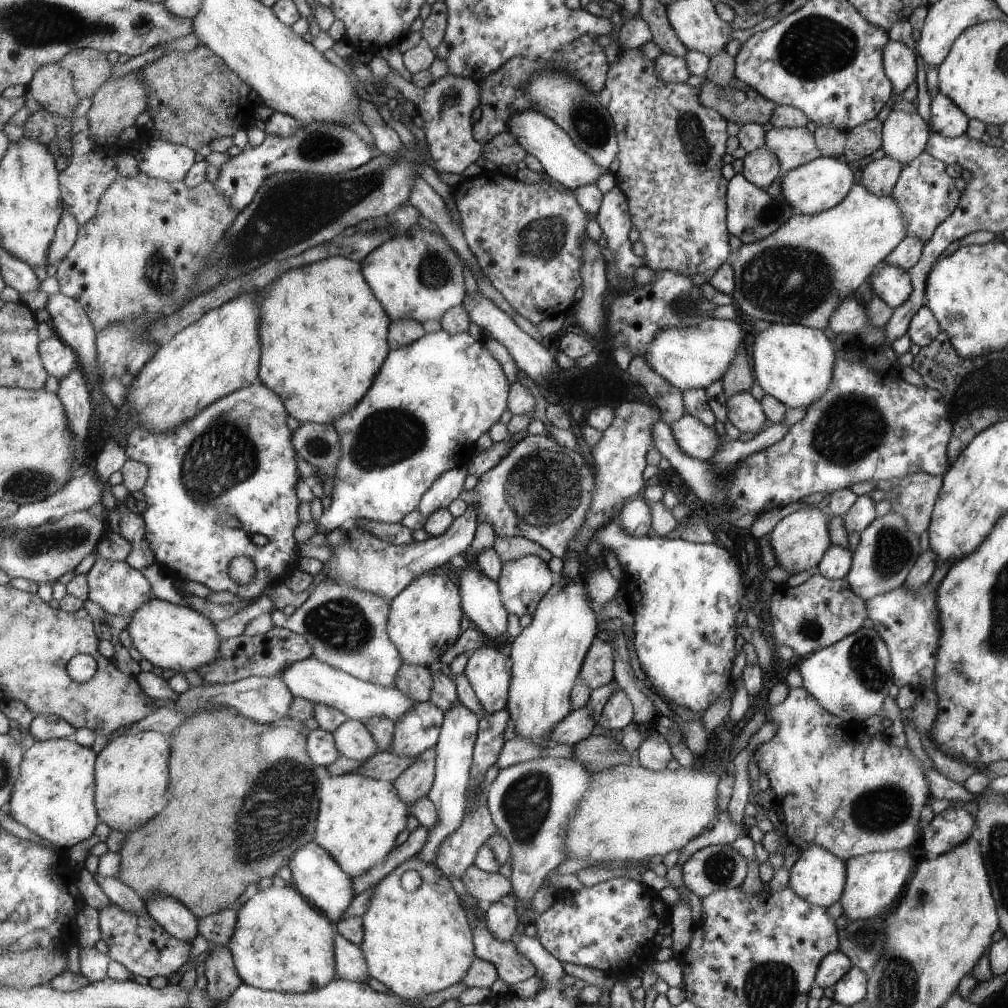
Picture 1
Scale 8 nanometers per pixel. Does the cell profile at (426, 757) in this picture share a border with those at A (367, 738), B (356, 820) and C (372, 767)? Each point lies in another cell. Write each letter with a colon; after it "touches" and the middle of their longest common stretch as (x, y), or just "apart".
A: apart
B: touches (401, 797)
C: touches (406, 769)

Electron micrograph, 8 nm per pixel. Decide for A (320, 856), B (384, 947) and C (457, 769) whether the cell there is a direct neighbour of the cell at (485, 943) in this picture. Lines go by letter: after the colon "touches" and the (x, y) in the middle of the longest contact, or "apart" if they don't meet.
A: apart
B: touches (473, 935)
C: apart

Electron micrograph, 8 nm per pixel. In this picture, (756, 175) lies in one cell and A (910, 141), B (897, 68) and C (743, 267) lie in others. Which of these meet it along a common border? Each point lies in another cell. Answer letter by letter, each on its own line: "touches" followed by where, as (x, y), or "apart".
A: apart
B: apart
C: apart

